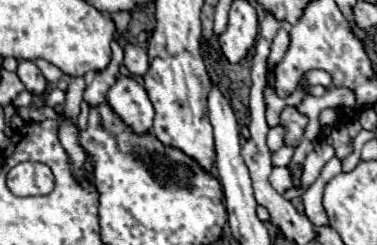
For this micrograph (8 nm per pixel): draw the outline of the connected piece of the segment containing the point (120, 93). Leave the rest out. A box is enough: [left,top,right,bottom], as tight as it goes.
[107,75,153,133]

